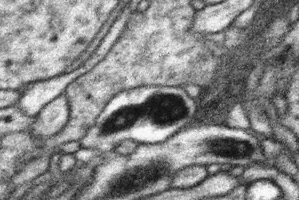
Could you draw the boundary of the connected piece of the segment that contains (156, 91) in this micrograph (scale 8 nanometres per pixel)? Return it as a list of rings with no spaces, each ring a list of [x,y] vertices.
[[[181,86],[138,87],[122,91],[106,105],[87,135],[80,139],[81,147],[97,151],[113,151],[121,141],[131,139],[137,144],[162,144],[185,126],[195,123],[200,101],[187,95]]]

